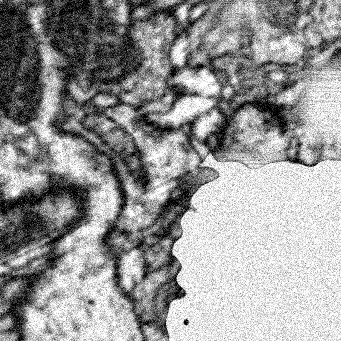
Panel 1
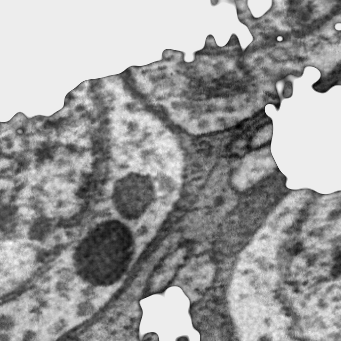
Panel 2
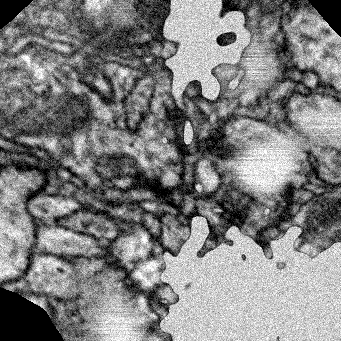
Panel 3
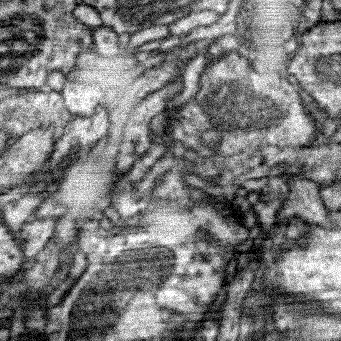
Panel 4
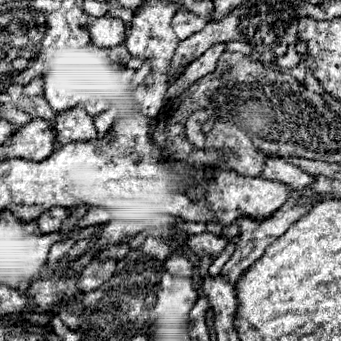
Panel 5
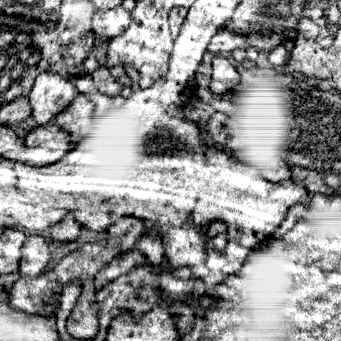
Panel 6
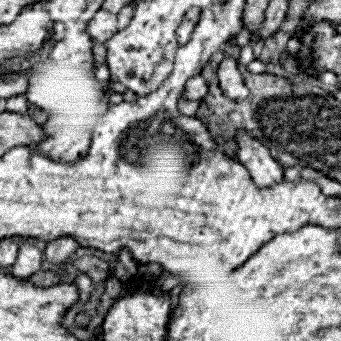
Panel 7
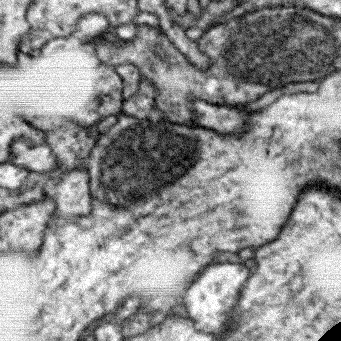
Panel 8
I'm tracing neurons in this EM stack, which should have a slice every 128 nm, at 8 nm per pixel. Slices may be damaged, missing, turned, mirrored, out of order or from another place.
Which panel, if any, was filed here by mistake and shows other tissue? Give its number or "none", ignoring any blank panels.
2

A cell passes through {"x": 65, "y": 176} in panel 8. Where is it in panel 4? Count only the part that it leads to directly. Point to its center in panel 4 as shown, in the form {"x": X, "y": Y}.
{"x": 29, "y": 155}

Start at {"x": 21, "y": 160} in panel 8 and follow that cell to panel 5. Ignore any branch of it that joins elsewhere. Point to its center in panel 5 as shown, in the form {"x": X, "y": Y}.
{"x": 75, "y": 126}

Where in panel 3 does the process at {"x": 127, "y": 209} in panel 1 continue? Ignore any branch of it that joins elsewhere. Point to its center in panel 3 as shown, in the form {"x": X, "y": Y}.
{"x": 36, "y": 97}

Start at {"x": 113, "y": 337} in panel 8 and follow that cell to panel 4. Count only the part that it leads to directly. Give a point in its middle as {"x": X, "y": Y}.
{"x": 35, "y": 235}

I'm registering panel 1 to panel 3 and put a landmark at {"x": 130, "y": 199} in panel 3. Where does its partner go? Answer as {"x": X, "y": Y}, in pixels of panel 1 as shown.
{"x": 162, "y": 213}

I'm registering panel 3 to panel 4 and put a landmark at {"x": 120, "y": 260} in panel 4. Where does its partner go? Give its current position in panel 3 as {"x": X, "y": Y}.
{"x": 74, "y": 130}

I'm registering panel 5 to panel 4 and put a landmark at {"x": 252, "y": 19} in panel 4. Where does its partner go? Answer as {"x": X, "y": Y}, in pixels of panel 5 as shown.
{"x": 252, "y": 20}

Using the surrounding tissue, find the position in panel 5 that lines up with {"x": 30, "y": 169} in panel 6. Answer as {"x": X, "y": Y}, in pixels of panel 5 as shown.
{"x": 28, "y": 165}

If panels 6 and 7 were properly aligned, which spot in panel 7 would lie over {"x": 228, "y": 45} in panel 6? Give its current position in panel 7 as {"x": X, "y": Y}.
{"x": 237, "y": 45}

